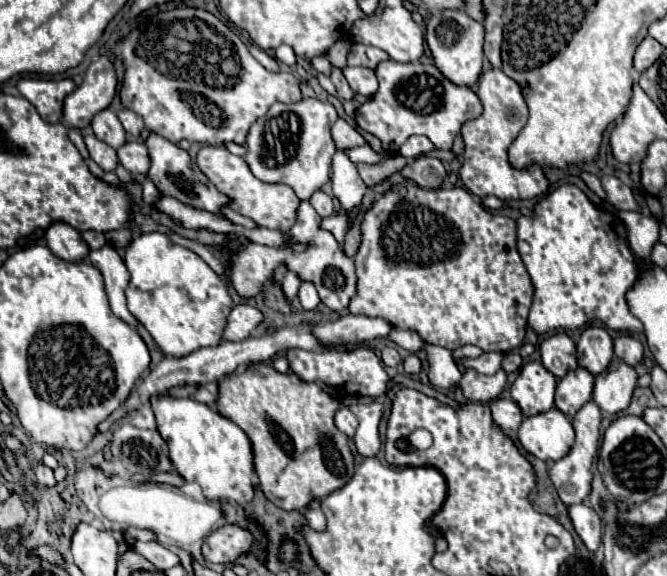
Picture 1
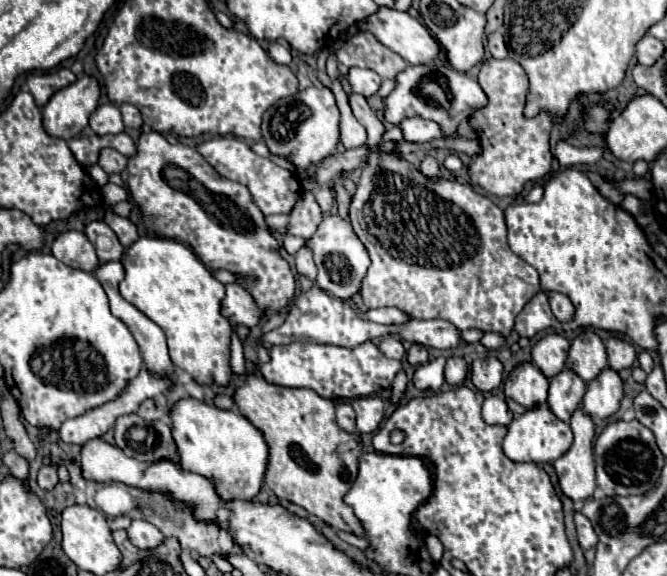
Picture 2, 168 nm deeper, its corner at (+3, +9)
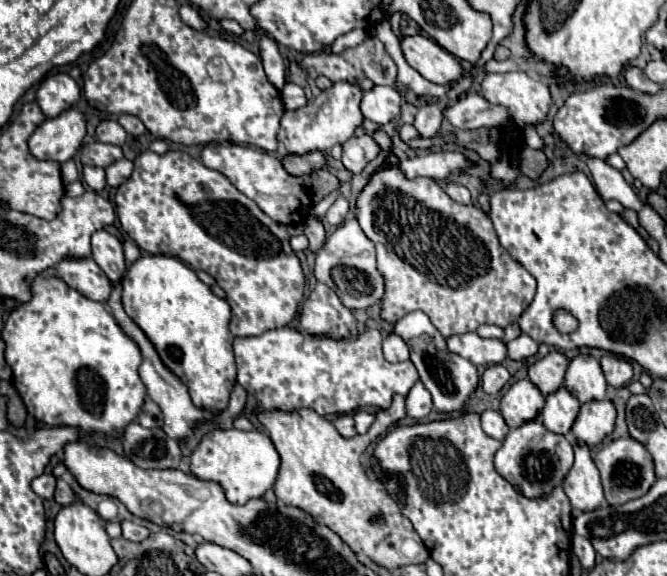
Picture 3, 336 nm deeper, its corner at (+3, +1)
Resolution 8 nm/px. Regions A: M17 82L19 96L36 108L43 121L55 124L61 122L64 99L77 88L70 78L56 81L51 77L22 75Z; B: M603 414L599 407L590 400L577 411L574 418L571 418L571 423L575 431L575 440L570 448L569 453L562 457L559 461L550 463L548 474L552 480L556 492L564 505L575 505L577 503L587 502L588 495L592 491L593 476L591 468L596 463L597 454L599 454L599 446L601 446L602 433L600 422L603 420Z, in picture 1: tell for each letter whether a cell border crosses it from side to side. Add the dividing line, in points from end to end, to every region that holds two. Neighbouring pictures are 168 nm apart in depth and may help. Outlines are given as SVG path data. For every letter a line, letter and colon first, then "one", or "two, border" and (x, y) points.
A: one
B: one

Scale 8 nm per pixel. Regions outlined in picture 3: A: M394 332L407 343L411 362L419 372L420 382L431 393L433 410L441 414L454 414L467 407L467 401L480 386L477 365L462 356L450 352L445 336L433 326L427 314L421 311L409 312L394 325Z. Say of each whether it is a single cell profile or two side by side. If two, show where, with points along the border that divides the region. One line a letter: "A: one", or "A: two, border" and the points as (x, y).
A: one

